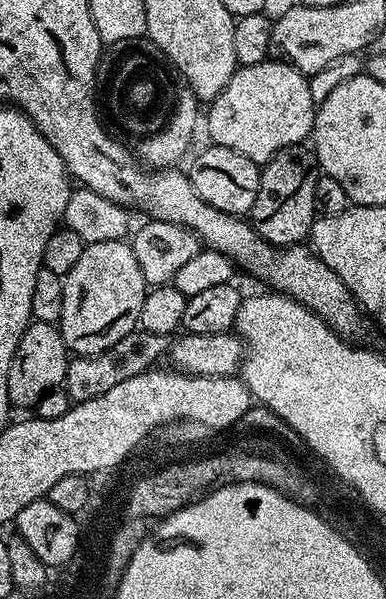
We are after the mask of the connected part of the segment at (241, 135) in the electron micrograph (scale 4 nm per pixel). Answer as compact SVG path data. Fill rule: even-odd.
M268 60L252 66L239 66L229 84L214 98L205 110L205 126L210 141L221 148L233 148L233 152L241 152L241 156L249 156L249 160L265 164L277 152L290 146L306 143L315 126L317 104L311 95L310 81L299 70L288 66L286 61Z

